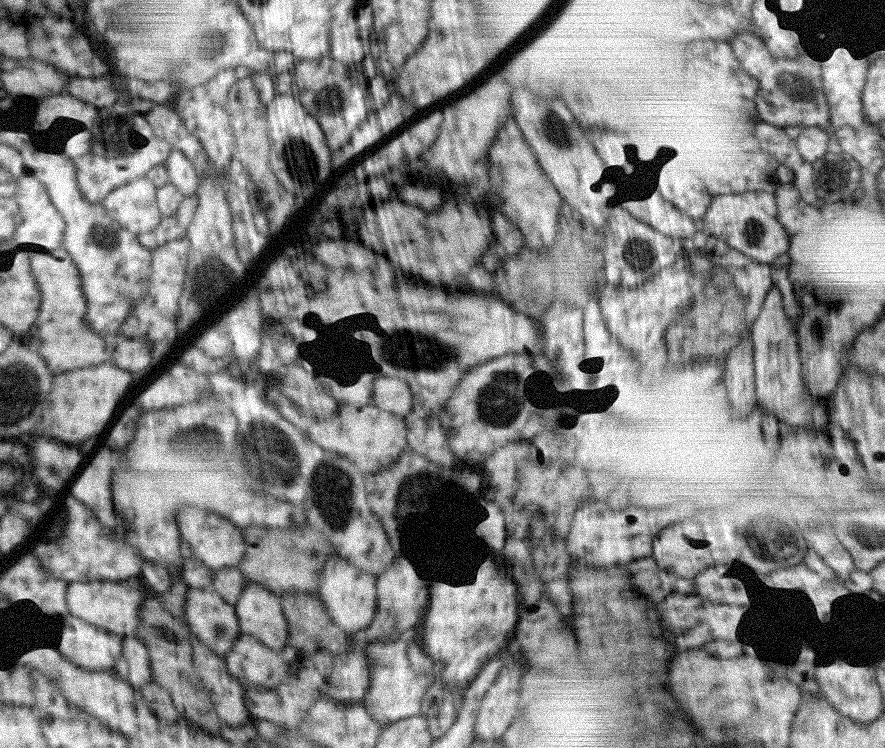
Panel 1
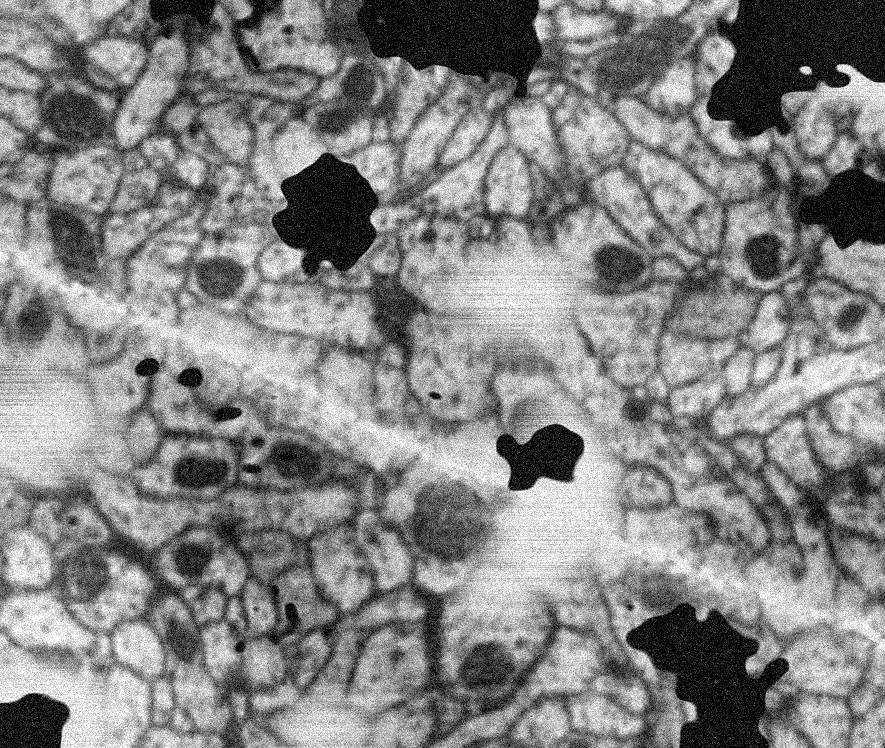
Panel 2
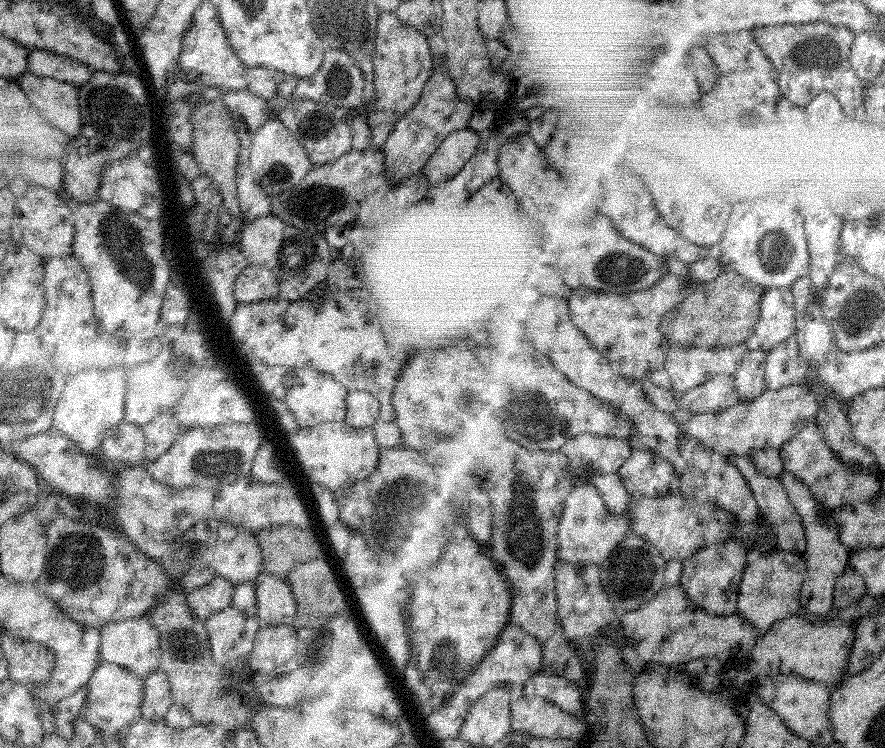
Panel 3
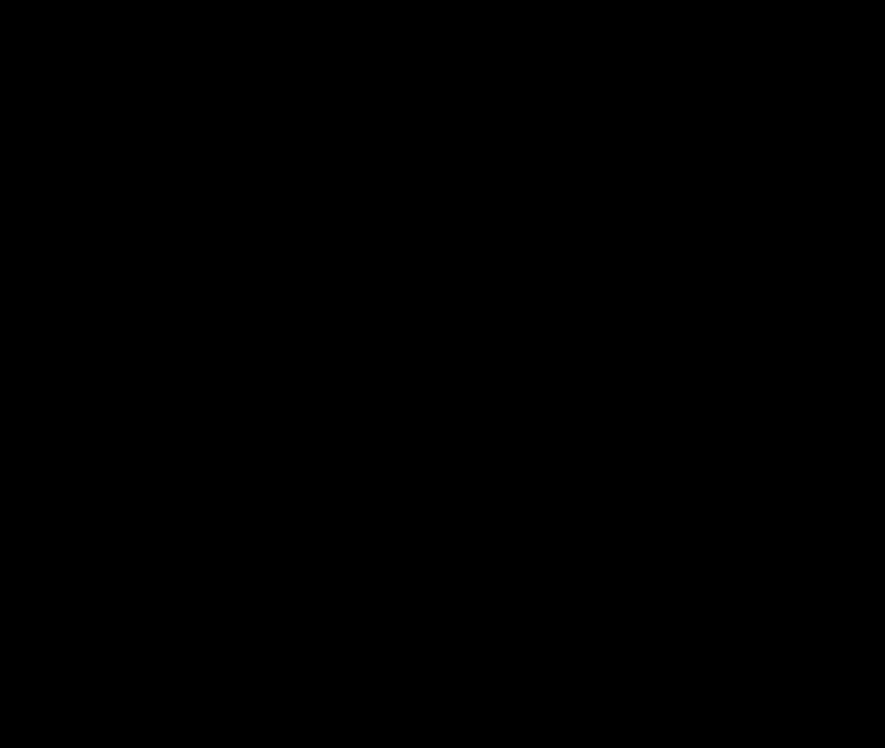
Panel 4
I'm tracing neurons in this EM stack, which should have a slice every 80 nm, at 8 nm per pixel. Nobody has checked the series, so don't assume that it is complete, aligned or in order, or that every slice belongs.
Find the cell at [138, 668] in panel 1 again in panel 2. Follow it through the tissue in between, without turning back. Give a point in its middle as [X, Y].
[163, 697]

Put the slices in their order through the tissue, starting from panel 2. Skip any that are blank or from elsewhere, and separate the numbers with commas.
2, 3, 1

